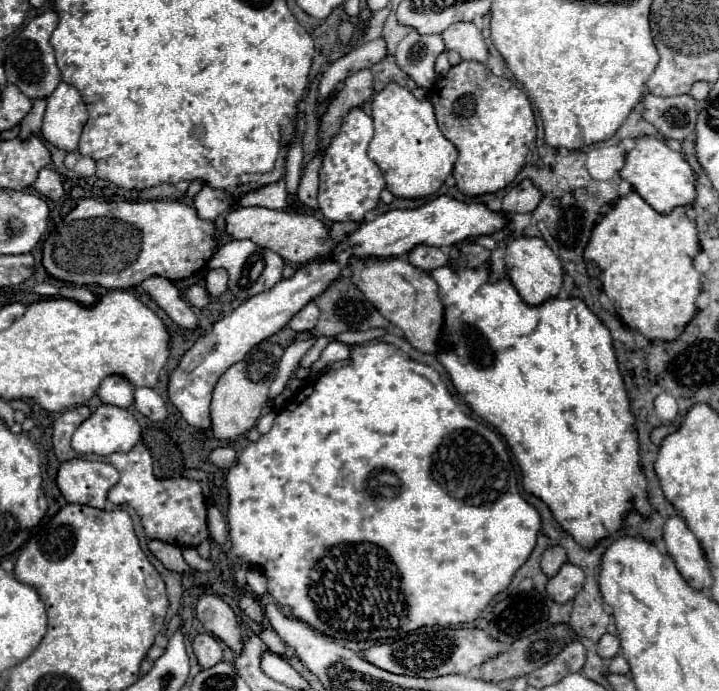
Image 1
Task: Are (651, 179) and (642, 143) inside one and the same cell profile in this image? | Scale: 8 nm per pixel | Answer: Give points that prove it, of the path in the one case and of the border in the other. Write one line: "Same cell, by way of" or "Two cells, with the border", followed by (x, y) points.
Same cell, by way of (648, 177), (652, 159)

